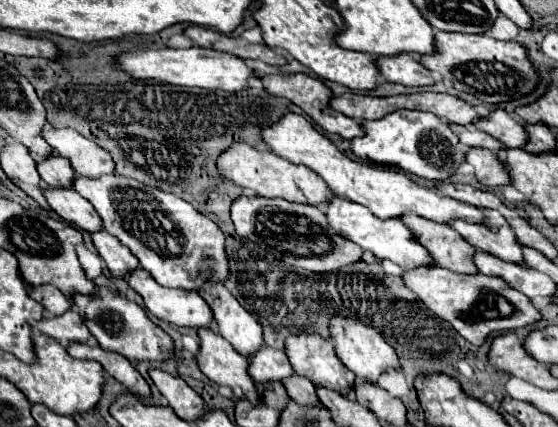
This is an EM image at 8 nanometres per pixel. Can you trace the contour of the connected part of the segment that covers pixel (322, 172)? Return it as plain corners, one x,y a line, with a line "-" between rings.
285,114
275,126
263,128
261,136
263,136
263,142
275,154
279,154
281,158
285,158
293,164
305,164
315,174
319,174
337,196
345,196
357,204
367,206
377,218
387,220
387,218
401,218
405,214
417,214
417,216
437,222
437,224
449,224
453,220
465,220
465,222
473,222
473,224
485,222
485,214
479,208
459,202
459,200
453,200
445,194
439,194
433,188
419,186
403,170
371,166
371,164
361,164
361,162
351,160
325,134
317,132
299,114

